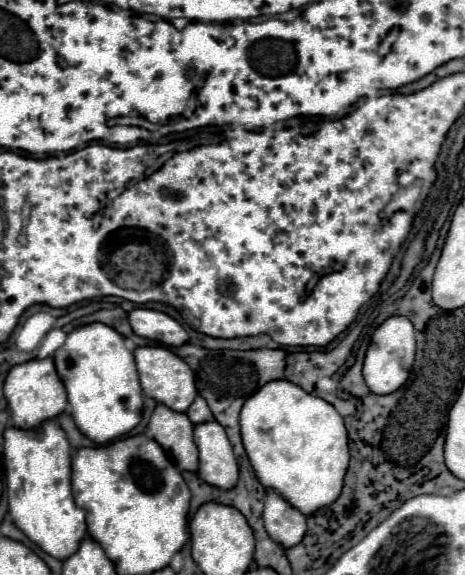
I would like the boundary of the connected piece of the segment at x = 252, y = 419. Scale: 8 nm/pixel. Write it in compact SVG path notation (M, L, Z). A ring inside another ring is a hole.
M270 381L258 393L254 393L240 411L242 443L248 453L250 465L254 467L256 479L270 491L286 495L302 515L312 515L322 507L328 507L342 493L346 467L350 461L348 435L340 413L318 395L306 393L290 381Z

